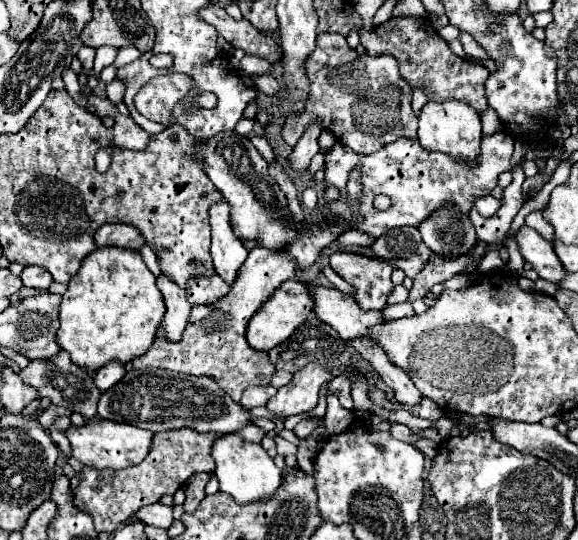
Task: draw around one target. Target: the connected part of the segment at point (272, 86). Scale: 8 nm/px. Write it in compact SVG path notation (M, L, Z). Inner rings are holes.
M257 76L257 78L255 78L255 84L259 86L261 92L265 92L265 94L269 94L269 96L273 96L273 94L277 94L277 92L281 90L279 80L273 78L273 76Z

